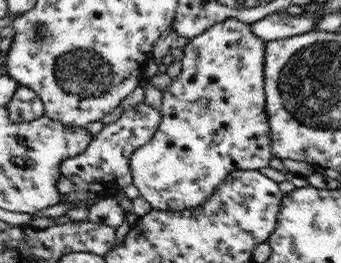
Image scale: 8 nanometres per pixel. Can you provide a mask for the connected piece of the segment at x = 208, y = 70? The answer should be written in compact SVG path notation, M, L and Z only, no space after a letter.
M228 19L228 21L210 26L208 31L204 31L188 40L188 43L182 48L182 58L179 61L181 63L180 74L172 78L170 85L161 92L162 102L157 109L161 116L158 128L146 145L142 145L134 150L129 161L132 186L138 190L138 194L148 202L152 209L184 210L185 208L194 208L208 200L208 197L215 192L223 179L233 170L258 170L262 167L268 167L268 162L273 158L273 155L270 153L270 144L272 143L269 142L269 124L265 115L263 82L264 44L260 38L250 33L250 24Z

